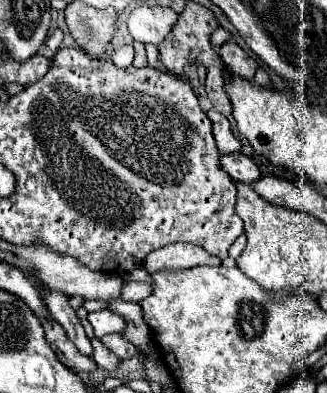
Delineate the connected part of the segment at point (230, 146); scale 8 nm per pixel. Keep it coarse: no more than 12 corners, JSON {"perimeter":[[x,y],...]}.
{"perimeter":[[208,110],[216,146],[222,154],[238,152],[240,140],[218,110]]}

